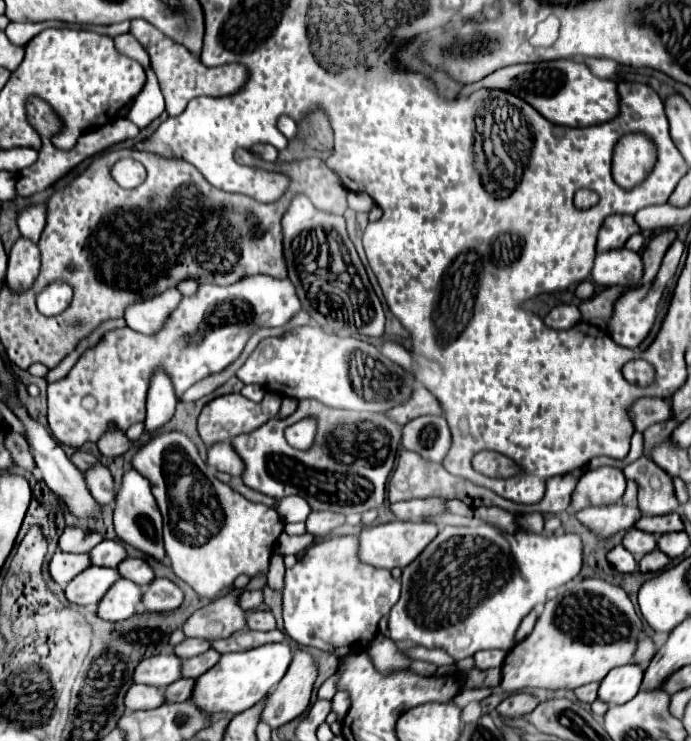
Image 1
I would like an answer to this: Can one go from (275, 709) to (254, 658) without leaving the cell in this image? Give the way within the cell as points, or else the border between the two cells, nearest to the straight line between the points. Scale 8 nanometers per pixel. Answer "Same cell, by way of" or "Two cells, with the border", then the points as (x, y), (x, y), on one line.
Two cells, with the border (270, 694), (279, 684), (279, 681), (282, 681), (283, 677), (287, 674), (293, 660), (293, 651)

